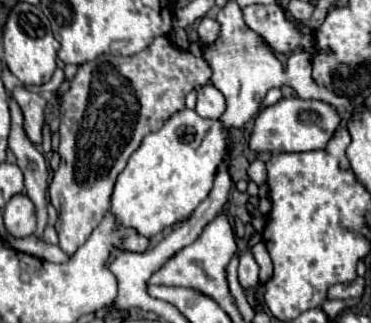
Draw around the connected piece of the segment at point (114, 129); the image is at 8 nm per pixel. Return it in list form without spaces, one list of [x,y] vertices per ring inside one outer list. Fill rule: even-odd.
[[[167,36],[155,38],[139,54],[105,54],[77,68],[71,88],[63,94],[61,164],[49,186],[49,200],[59,210],[55,228],[63,252],[73,254],[103,220],[113,184],[143,136],[159,130],[175,112],[183,110],[187,92],[207,84],[209,78],[211,68],[205,60],[175,48]]]

